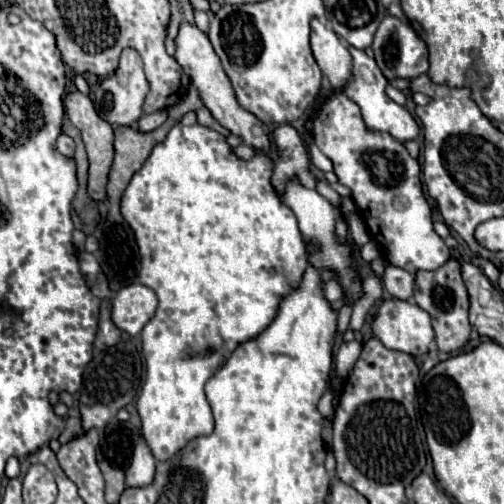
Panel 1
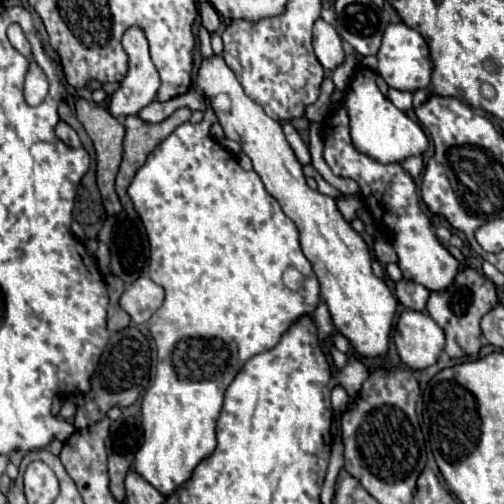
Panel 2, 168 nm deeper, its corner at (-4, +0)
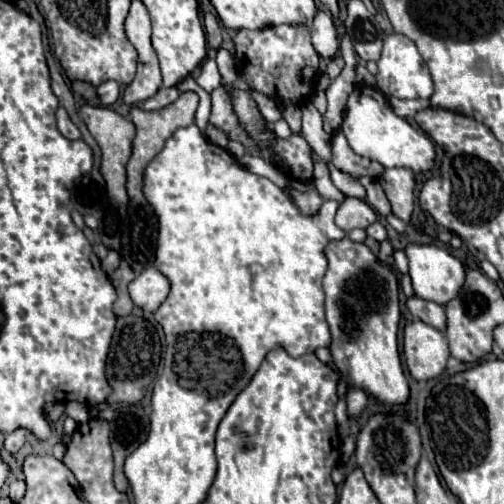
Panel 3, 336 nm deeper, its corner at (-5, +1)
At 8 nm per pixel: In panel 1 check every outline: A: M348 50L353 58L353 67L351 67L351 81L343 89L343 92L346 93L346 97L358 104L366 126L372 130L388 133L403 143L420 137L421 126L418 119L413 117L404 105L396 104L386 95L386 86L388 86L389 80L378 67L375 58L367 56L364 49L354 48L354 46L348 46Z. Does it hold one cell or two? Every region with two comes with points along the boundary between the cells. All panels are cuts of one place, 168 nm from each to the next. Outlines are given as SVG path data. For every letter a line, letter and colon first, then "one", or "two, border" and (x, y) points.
A: one

